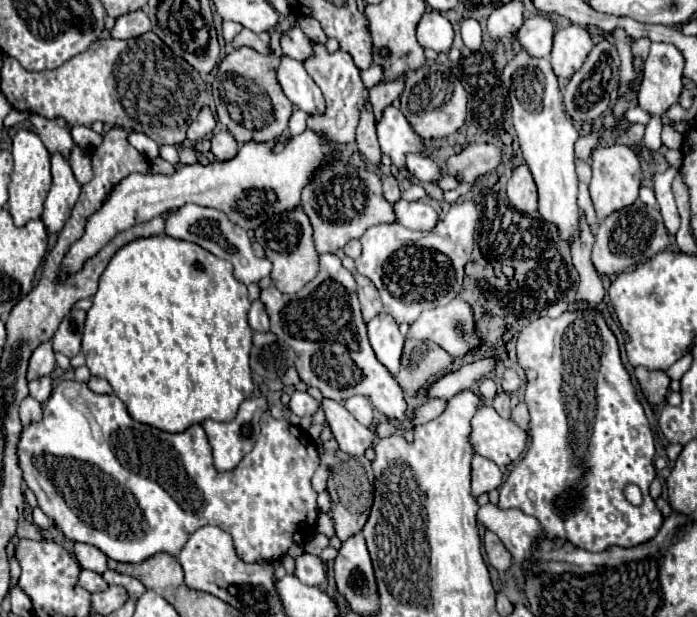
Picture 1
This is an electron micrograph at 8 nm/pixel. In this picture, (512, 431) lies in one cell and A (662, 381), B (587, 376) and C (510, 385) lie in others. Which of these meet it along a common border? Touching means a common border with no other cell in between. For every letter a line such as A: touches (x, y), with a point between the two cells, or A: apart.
A: apart
B: touches (523, 452)
C: apart

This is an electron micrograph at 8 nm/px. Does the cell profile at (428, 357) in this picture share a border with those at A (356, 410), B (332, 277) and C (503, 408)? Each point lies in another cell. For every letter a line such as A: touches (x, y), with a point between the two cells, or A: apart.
A: apart
B: touches (401, 387)
C: apart

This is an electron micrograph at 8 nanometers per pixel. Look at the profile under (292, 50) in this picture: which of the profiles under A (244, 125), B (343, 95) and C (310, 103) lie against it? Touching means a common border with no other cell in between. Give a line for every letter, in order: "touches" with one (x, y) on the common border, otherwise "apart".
A: touches (280, 44)
B: touches (313, 52)
C: touches (293, 58)

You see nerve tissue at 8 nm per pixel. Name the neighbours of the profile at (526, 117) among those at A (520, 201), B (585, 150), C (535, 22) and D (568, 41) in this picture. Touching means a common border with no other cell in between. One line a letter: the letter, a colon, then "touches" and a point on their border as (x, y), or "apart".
A: touches (535, 184)
B: touches (574, 145)
C: touches (529, 54)
D: touches (553, 70)

